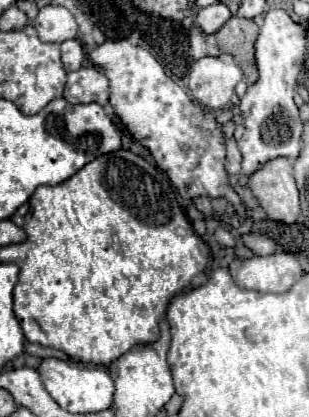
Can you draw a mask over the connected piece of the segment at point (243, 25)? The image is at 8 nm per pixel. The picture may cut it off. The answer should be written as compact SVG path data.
M231 17L215 33L219 51L233 55L249 85L257 81L257 65L255 65L257 35L259 35L259 25L253 19L245 19L245 17Z

